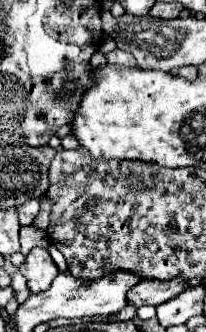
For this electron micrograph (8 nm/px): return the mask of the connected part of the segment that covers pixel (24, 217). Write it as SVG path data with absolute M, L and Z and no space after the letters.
M29 199L19 207L19 223L21 225L31 225L35 221L39 213L39 201L37 199Z

